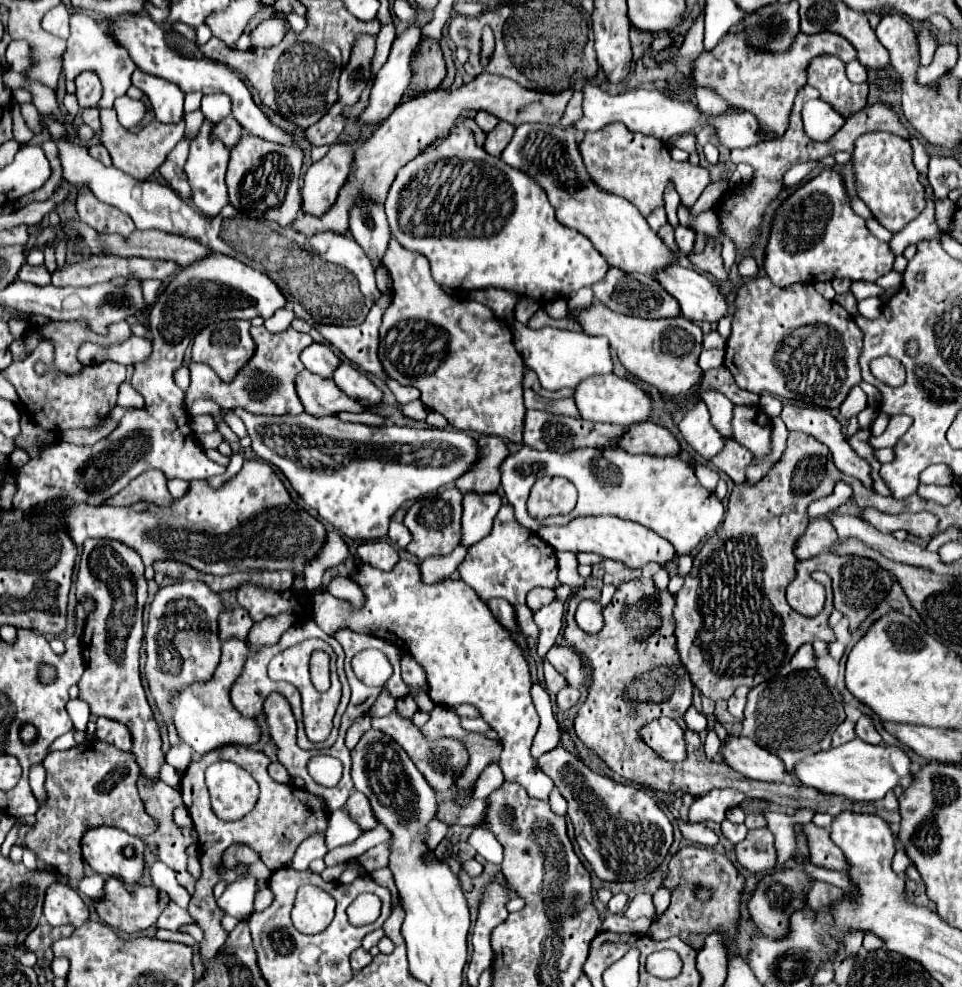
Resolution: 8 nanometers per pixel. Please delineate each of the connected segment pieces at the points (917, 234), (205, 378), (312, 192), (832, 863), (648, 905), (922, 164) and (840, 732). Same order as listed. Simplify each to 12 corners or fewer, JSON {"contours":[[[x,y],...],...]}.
{"contours":[[[931,187],[927,207],[889,241],[893,255],[925,237],[937,237]],[[251,327],[253,359],[223,383],[191,363],[195,399],[255,415],[297,415],[295,375],[313,339]],[[331,145],[301,187],[301,215],[323,217],[337,201],[353,149]],[[805,823],[811,863],[845,873],[845,857],[829,831]],[[637,893],[625,917],[655,919],[657,911],[649,893]],[[916,137],[909,138],[913,165],[927,173],[927,151]],[[843,721],[833,733],[833,745],[853,741],[855,723]]]}

